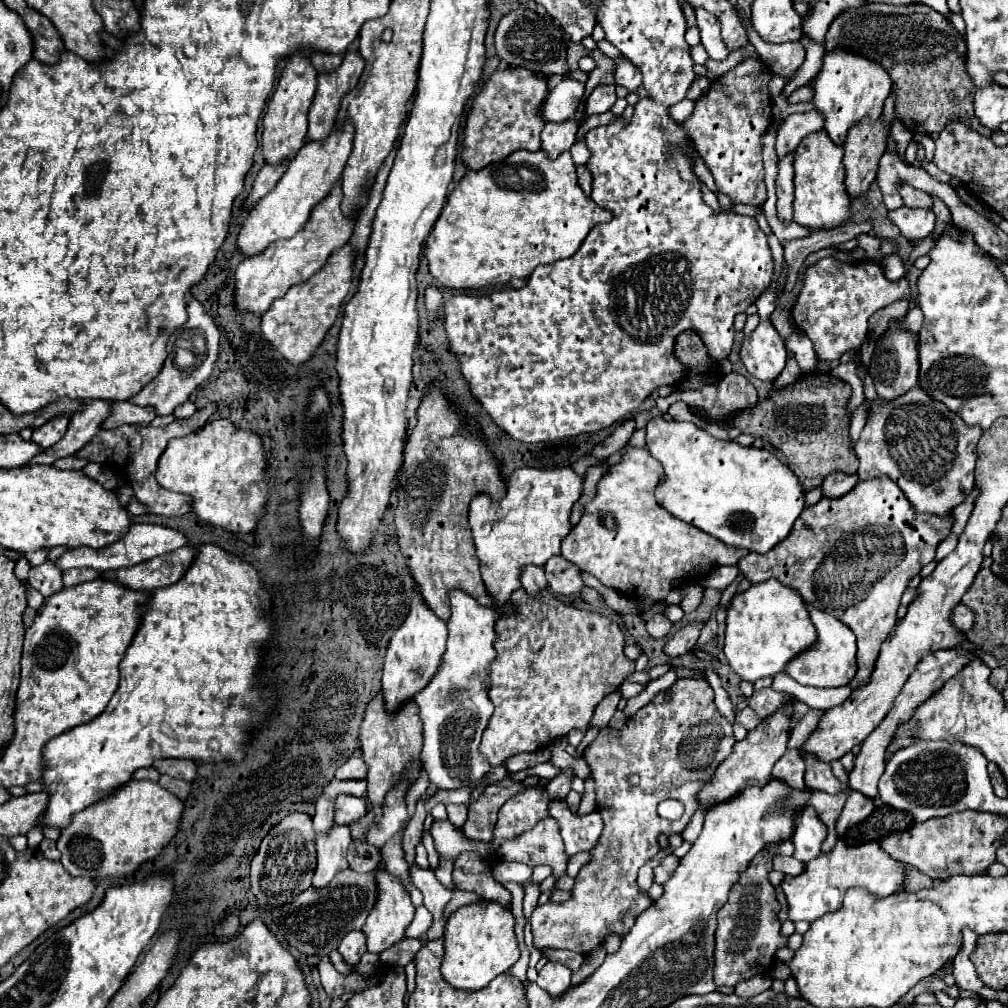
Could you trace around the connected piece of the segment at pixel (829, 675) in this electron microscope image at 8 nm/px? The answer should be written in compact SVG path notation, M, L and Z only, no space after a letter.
M808 606L808 610L818 630L818 642L816 646L802 652L798 658L794 658L788 664L788 670L786 670L788 676L792 676L798 684L804 684L804 686L846 686L850 684L856 674L856 636L838 618L826 612L814 610L812 606Z

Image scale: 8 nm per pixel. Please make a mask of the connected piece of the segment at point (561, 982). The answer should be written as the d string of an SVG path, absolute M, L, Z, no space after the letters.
M548 962L538 972L536 984L542 986L544 990L548 990L552 996L560 996L562 992L566 992L570 988L570 976L572 976L572 972L568 970L568 966L560 964L560 962Z

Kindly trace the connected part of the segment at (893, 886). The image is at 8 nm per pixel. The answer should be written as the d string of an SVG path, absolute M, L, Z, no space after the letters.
M838 840L830 854L820 854L812 862L806 864L806 870L800 876L786 876L782 882L782 890L788 900L788 916L792 922L806 920L814 922L816 918L836 912L842 906L842 898L848 888L862 886L868 888L876 896L890 896L900 890L906 882L904 864L892 860L888 852L882 850L878 840L864 842L860 846L848 846L844 840Z

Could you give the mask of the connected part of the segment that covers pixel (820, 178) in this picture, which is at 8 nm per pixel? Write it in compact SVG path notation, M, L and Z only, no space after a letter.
M814 132L806 136L800 146L796 148L794 158L794 186L796 186L796 198L794 198L794 222L800 226L806 226L810 230L832 230L838 226L844 226L852 218L852 198L846 192L844 186L844 164L842 164L844 150L842 146L836 146L826 134Z

